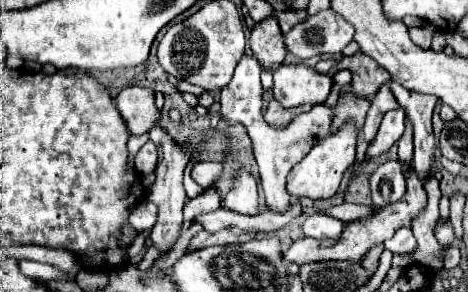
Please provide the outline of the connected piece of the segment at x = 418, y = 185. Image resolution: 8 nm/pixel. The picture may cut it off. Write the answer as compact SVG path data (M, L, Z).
M408 172L406 182L408 182L408 188L406 188L404 198L400 198L400 202L396 202L392 206L376 208L376 212L366 220L346 224L344 234L340 234L340 238L332 238L332 240L302 238L302 240L296 240L286 252L282 252L282 258L288 262L296 262L296 264L310 264L310 262L320 262L320 260L360 260L370 246L382 244L384 240L392 238L398 228L412 228L412 220L424 212L428 198L426 198L426 190L424 190L422 182L418 180L418 176L414 172Z

